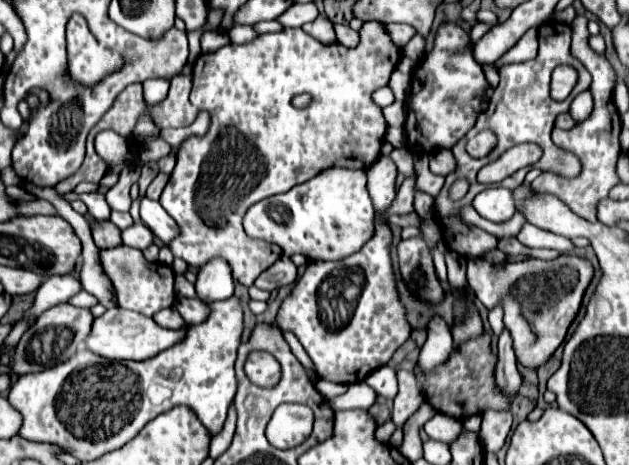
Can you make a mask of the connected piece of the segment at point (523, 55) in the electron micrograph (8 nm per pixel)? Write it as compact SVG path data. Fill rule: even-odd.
M528 29L522 39L504 55L496 63L496 70L499 71L502 65L508 63L520 63L520 61L528 61L532 57L536 57L538 53L538 35L536 35L536 29Z

